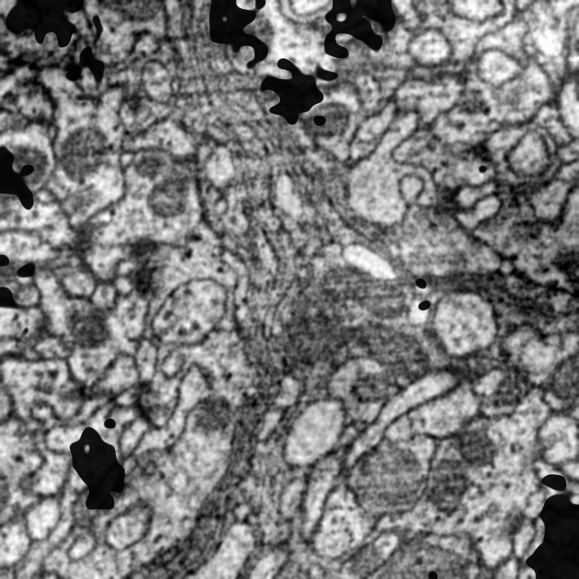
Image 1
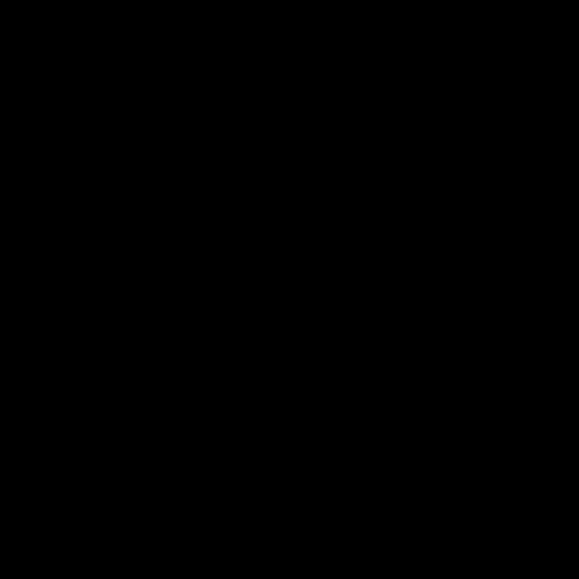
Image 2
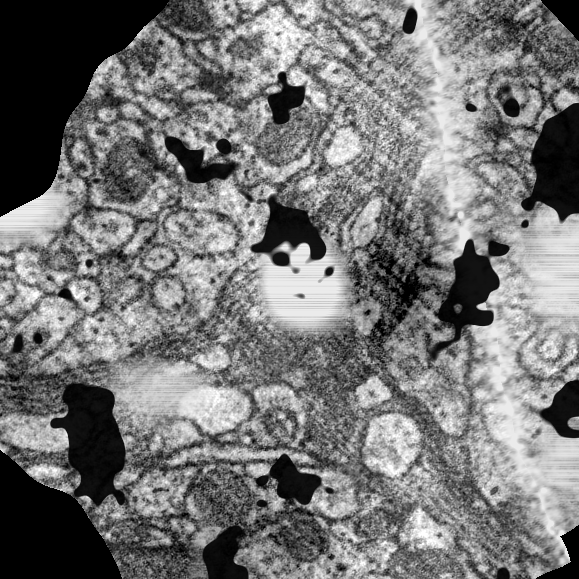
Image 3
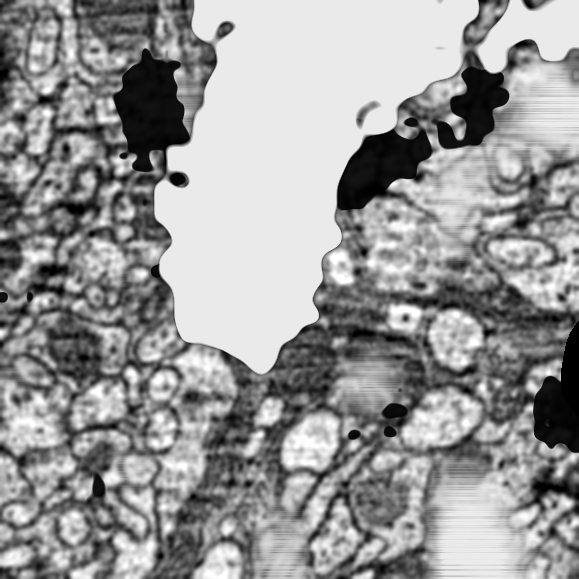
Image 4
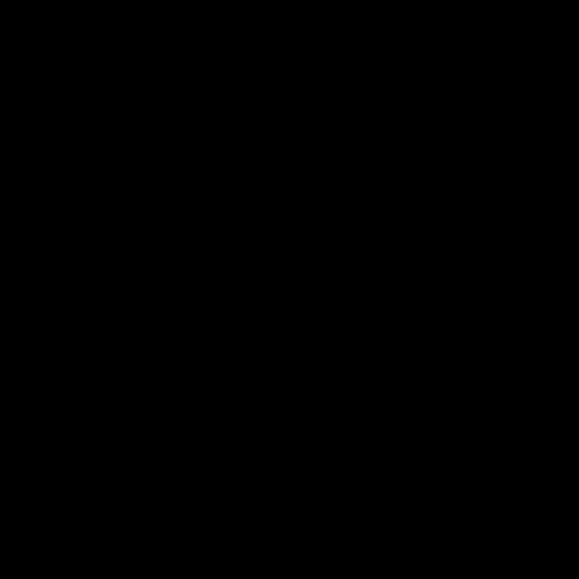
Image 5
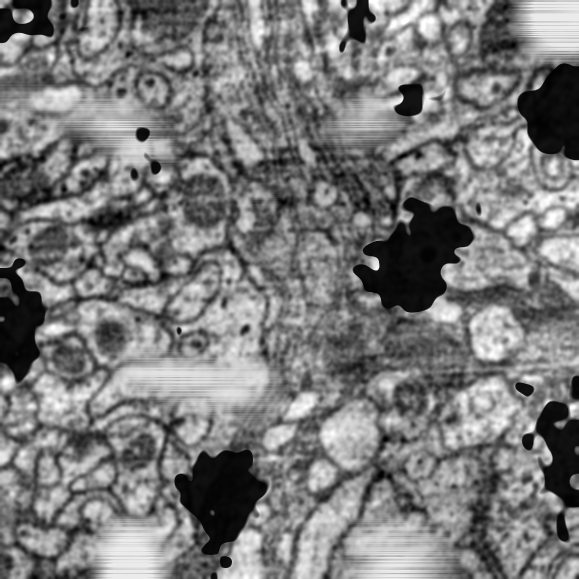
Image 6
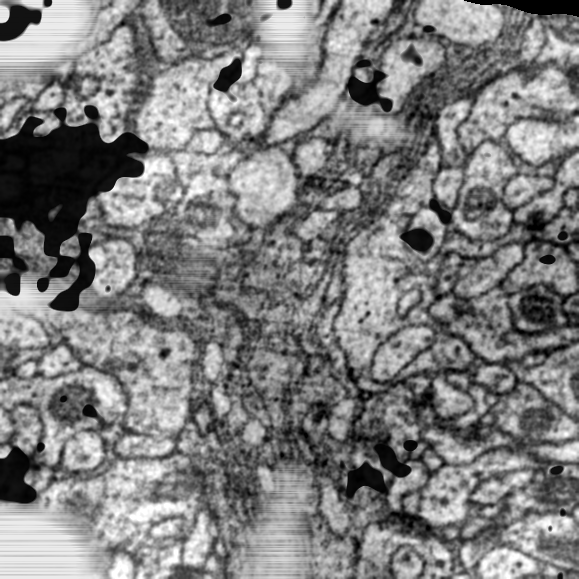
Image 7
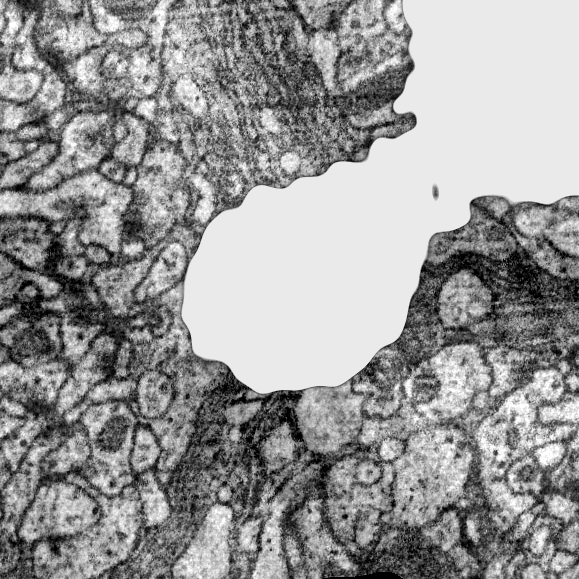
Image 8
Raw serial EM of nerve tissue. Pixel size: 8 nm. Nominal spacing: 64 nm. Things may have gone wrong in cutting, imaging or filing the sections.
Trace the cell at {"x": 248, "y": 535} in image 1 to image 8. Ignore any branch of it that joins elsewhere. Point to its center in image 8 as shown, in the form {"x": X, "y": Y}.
{"x": 208, "y": 559}

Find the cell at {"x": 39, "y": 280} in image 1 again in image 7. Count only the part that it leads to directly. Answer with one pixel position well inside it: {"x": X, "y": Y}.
{"x": 485, "y": 323}

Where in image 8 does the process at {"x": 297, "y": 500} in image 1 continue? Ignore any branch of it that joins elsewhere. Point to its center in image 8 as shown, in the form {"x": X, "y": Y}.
{"x": 248, "y": 536}

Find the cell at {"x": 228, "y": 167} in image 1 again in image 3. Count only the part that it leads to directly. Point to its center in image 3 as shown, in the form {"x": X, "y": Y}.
{"x": 347, "y": 146}

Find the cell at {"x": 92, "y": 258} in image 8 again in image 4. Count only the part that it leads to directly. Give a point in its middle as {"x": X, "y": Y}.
{"x": 97, "y": 297}

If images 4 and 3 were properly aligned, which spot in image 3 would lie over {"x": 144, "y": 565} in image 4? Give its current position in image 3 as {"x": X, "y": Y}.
{"x": 15, "y": 367}

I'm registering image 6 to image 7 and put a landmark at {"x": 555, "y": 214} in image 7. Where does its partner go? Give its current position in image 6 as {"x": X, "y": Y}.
{"x": 63, "y": 454}

